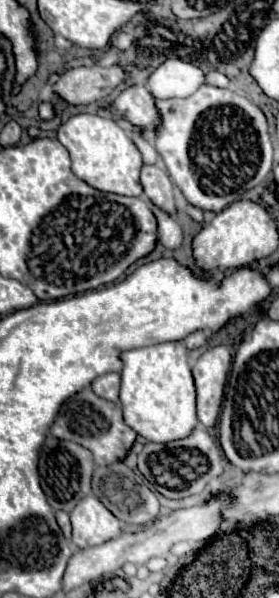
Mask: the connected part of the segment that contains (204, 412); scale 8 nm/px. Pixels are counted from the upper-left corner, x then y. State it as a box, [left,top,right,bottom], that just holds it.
[193,345,231,427]

